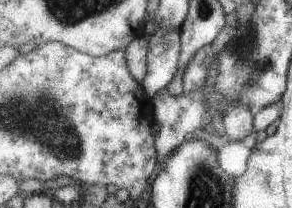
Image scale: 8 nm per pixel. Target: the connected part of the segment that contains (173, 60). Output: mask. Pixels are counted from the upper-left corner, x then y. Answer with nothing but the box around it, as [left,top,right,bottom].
[142,29,181,98]

